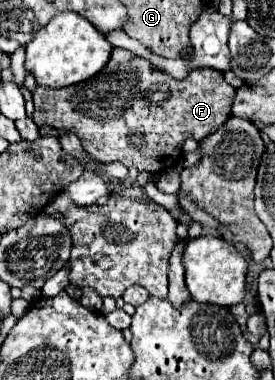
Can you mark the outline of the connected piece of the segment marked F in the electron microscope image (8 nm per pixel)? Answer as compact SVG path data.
M114 49L112 51L112 59L106 63L106 67L100 71L100 73L96 73L94 77L90 77L90 79L86 79L86 81L82 81L82 83L76 83L76 85L70 85L70 87L64 87L64 89L50 89L50 87L36 87L34 91L32 91L32 99L34 99L34 123L38 123L38 125L50 125L50 127L54 127L54 129L58 129L58 131L64 131L64 133L74 133L80 141L82 141L82 147L96 159L96 161L100 161L100 163L114 163L114 161L118 161L118 163L122 163L122 165L126 165L126 167L136 167L138 171L148 171L148 173L160 173L160 169L164 169L164 159L168 157L168 165L174 165L176 161L170 161L170 159L176 159L176 157L180 157L180 147L182 147L182 143L184 143L184 139L196 139L196 141L200 141L200 139L204 139L206 135L210 135L212 131L216 131L220 125L224 125L228 119L230 119L230 115L232 115L232 101L234 101L234 93L236 93L236 89L232 87L232 85L228 85L226 81L224 81L224 77L222 77L222 73L220 71L216 71L216 69L194 69L184 81L176 81L176 79L172 79L172 77L168 77L166 73L160 73L160 71L156 71L146 59L142 59L142 57L136 57L136 55L132 55L130 51L126 51L126 49Z

